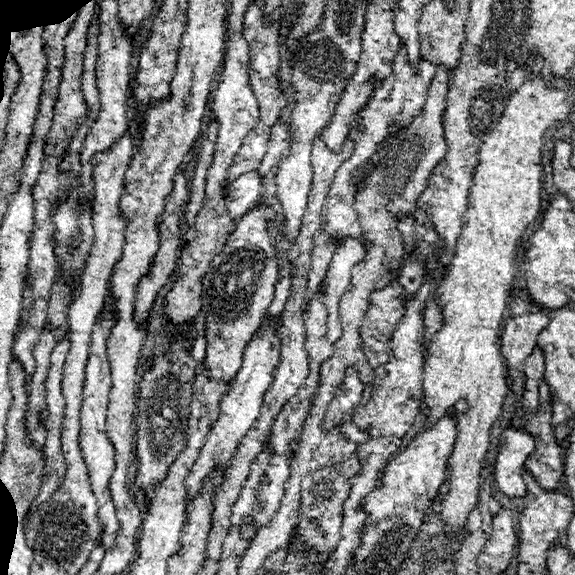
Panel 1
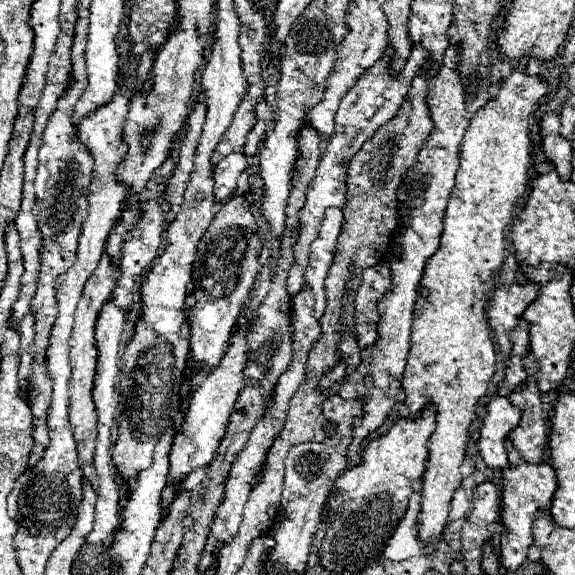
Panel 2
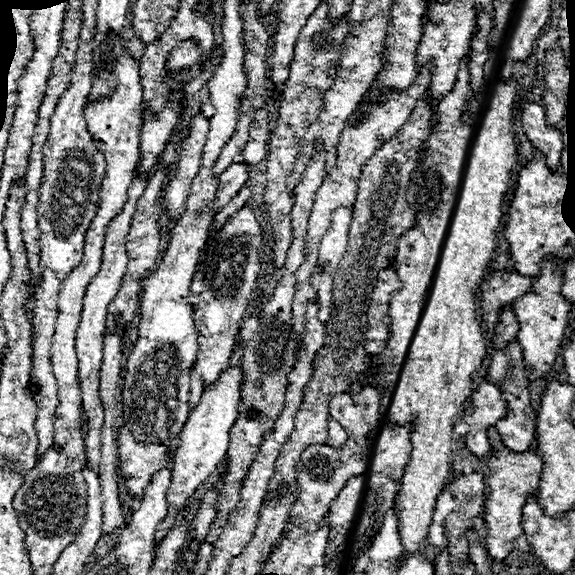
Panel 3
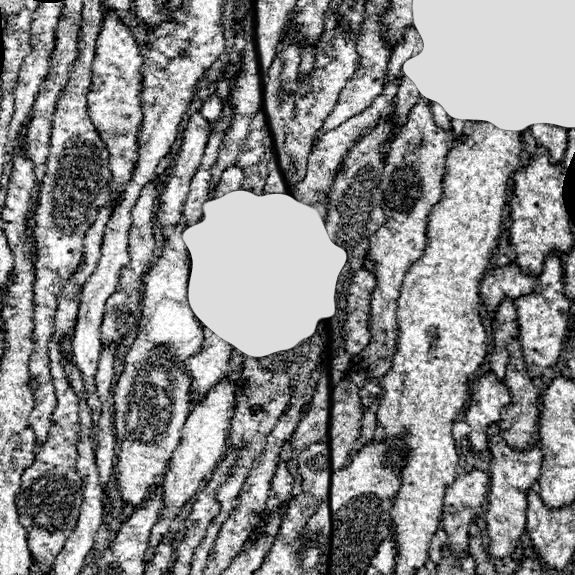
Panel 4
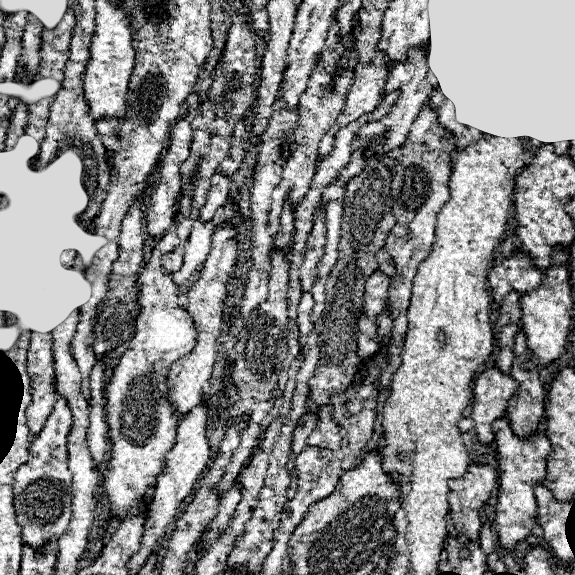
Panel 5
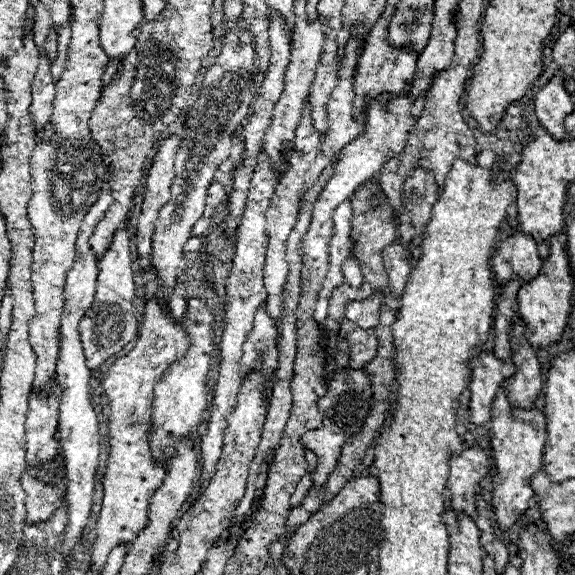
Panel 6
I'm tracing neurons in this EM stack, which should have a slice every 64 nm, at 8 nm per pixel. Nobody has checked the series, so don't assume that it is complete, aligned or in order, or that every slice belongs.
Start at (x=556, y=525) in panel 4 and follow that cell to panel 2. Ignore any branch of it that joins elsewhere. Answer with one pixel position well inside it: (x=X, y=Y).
(x=565, y=553)

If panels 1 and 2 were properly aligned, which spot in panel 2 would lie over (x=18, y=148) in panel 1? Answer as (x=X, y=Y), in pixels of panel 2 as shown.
(x=8, y=119)

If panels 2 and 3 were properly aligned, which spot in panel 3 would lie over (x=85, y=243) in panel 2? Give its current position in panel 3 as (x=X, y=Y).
(x=89, y=244)

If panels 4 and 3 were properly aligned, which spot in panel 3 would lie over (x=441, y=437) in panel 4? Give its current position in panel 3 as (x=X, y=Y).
(x=438, y=433)

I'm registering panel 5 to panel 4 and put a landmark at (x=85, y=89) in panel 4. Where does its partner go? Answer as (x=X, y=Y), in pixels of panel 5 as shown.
(x=78, y=90)

